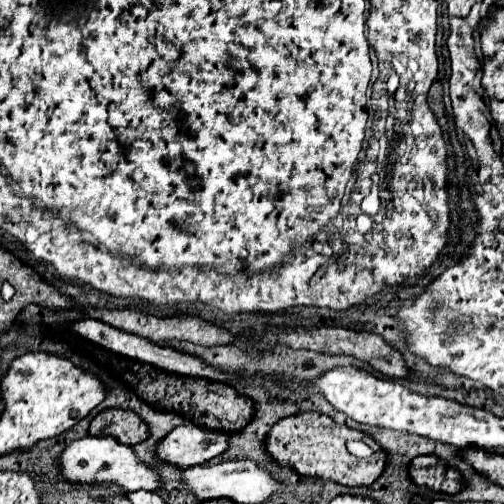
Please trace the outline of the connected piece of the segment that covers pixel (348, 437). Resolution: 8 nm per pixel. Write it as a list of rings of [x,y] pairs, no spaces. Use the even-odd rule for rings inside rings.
[[[302,412],[302,414],[288,416],[288,418],[282,418],[280,422],[276,422],[266,440],[266,450],[272,454],[272,458],[278,464],[290,466],[302,476],[334,480],[334,482],[350,486],[350,488],[352,486],[370,486],[372,482],[376,482],[388,462],[386,452],[382,450],[382,446],[378,446],[378,442],[370,434],[348,428],[344,424],[336,424],[330,416],[326,416],[322,412]],[[348,442],[364,442],[366,446],[370,446],[372,454],[366,458],[354,456],[352,452],[348,452],[348,446],[346,446]]]

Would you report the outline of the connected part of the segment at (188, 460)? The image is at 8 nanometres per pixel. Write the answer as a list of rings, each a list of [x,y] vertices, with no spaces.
[[[182,424],[174,428],[156,450],[156,456],[178,464],[182,468],[204,464],[228,450],[228,436],[220,430],[206,430],[204,426]]]

